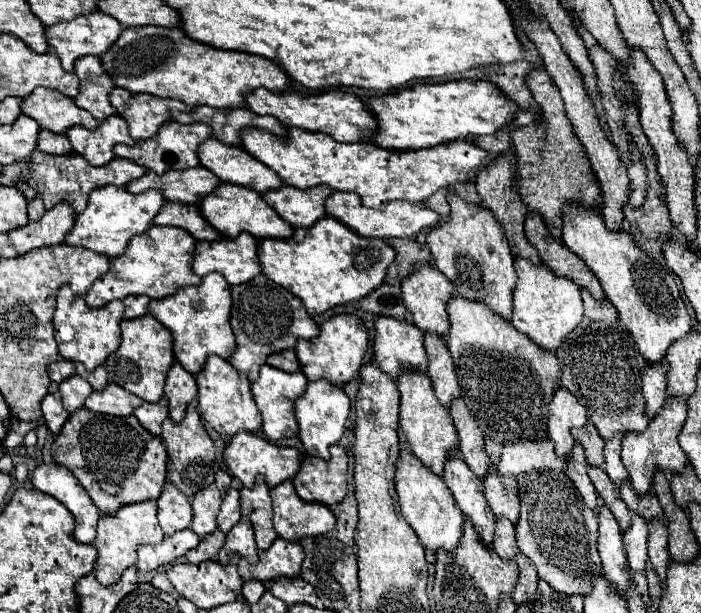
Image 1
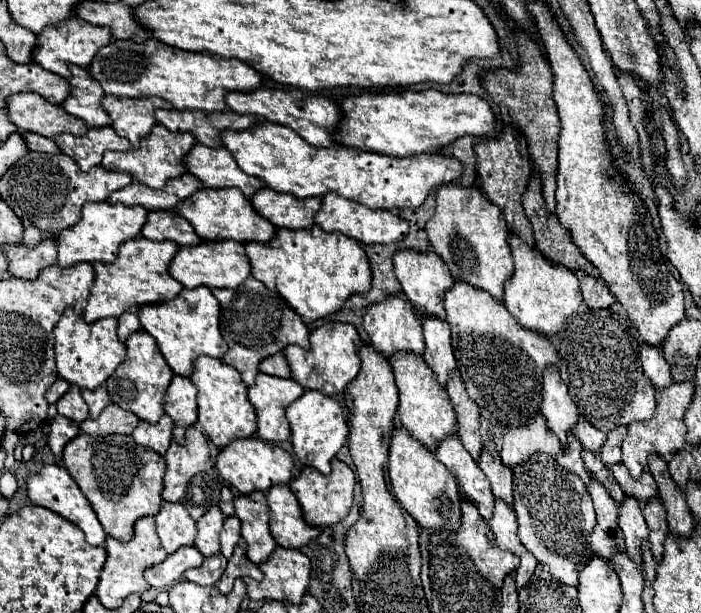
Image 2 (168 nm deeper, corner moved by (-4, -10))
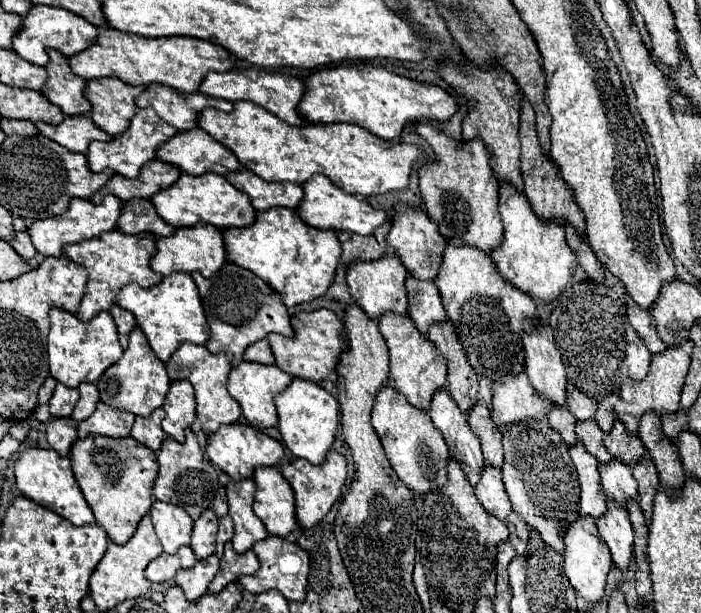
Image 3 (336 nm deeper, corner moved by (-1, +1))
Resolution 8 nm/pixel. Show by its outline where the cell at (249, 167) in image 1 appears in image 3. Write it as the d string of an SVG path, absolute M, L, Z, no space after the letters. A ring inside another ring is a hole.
M201 128L175 134L169 142L159 148L159 160L179 166L187 174L223 174L241 170L237 156Z

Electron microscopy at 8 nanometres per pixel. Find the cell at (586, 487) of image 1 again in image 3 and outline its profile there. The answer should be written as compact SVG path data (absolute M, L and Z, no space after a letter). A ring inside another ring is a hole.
M551 406L549 414L547 414L547 420L551 424L551 428L555 428L563 442L567 442L569 446L575 446L577 444L577 436L575 436L575 416L571 416L571 412L567 408L557 408L557 406Z

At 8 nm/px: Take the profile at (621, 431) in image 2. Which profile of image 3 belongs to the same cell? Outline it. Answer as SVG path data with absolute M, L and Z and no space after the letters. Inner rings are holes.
M605 398L599 402L597 414L595 414L595 422L599 424L599 428L603 430L603 434L609 434L615 422L615 410L613 410L613 398Z

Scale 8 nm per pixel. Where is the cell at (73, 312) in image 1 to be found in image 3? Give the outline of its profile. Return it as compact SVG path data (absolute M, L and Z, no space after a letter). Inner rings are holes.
M51 308L49 318L49 370L51 376L61 384L77 388L81 382L95 382L111 364L115 364L123 356L123 348L117 338L117 328L109 312L99 312L89 322L83 322L63 308Z

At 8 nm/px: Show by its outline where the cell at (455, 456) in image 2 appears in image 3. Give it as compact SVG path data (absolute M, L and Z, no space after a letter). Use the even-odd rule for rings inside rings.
M445 390L435 392L429 416L435 428L443 434L443 440L449 446L449 456L461 464L467 480L477 484L485 462L481 456L479 438L467 424L467 416L457 408Z

